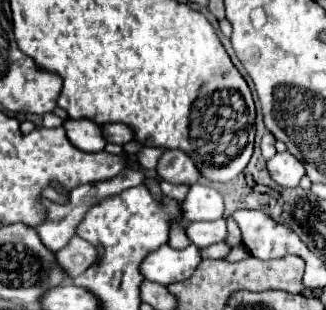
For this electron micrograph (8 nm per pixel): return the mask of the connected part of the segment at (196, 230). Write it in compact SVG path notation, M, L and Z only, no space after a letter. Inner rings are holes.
M226 219L188 223L186 225L186 235L196 247L208 247L212 243L224 241L224 237L226 237Z

